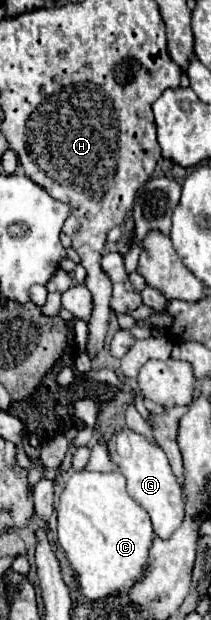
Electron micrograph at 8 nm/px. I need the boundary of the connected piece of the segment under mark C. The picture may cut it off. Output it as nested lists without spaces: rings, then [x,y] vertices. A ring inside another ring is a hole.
[[[75,472],[59,498],[57,518],[59,546],[77,576],[85,600],[105,602],[111,596],[125,596],[135,582],[145,578],[155,534],[147,512],[127,494],[121,472]]]

